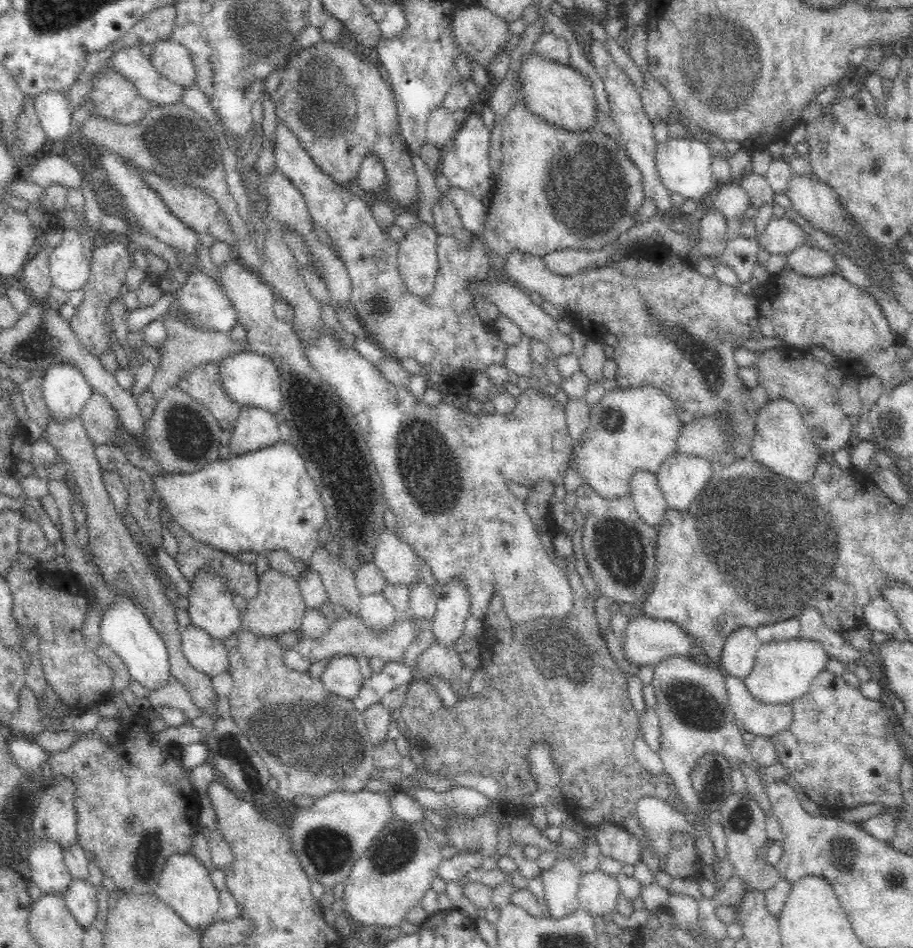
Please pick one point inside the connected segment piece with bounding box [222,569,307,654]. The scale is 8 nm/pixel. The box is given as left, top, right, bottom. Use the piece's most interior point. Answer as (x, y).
(278, 607)

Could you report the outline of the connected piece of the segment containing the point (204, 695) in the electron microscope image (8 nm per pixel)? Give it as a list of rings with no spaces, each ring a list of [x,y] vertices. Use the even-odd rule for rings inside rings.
[[[80,418],[52,419],[46,438],[58,455],[62,456],[67,466],[67,478],[70,482],[72,494],[81,502],[86,513],[87,541],[79,547],[85,556],[91,556],[96,570],[107,584],[117,586],[121,592],[129,592],[139,598],[141,606],[149,614],[153,627],[157,629],[165,642],[169,654],[169,669],[174,678],[177,678],[190,693],[193,703],[215,722],[226,714],[220,714],[218,706],[222,705],[222,698],[212,686],[212,676],[198,672],[185,657],[181,647],[180,625],[177,621],[176,606],[170,602],[165,593],[164,586],[151,569],[143,549],[134,542],[131,532],[128,531],[123,518],[118,514],[112,504],[108,491],[102,481],[102,469],[95,455],[95,444],[89,439]],[[119,576],[119,581],[116,579]]]

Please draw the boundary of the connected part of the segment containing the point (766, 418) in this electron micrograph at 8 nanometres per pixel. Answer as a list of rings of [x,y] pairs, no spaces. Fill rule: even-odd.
[[[776,398],[769,400],[759,411],[756,434],[751,446],[753,459],[779,477],[797,483],[808,482],[816,465],[822,461],[822,452],[816,446],[798,407],[787,398]]]

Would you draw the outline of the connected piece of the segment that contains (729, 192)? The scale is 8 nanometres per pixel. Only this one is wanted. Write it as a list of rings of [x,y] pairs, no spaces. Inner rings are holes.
[[[738,181],[720,185],[707,201],[709,207],[718,209],[727,220],[740,218],[751,207],[751,200]]]

